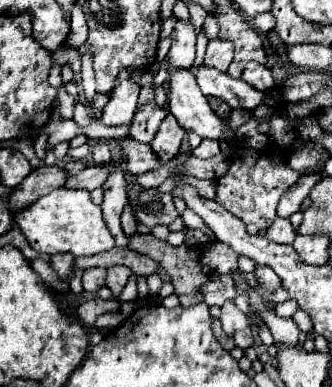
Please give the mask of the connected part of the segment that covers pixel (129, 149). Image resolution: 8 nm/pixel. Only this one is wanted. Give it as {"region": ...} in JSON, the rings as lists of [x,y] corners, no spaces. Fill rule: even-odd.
{"region":[[[125,140],[119,150],[121,150],[121,156],[125,158],[125,168],[135,176],[141,176],[141,174],[151,172],[151,170],[165,164],[163,160],[159,160],[159,156],[151,150],[149,144],[139,144],[135,140]]]}

